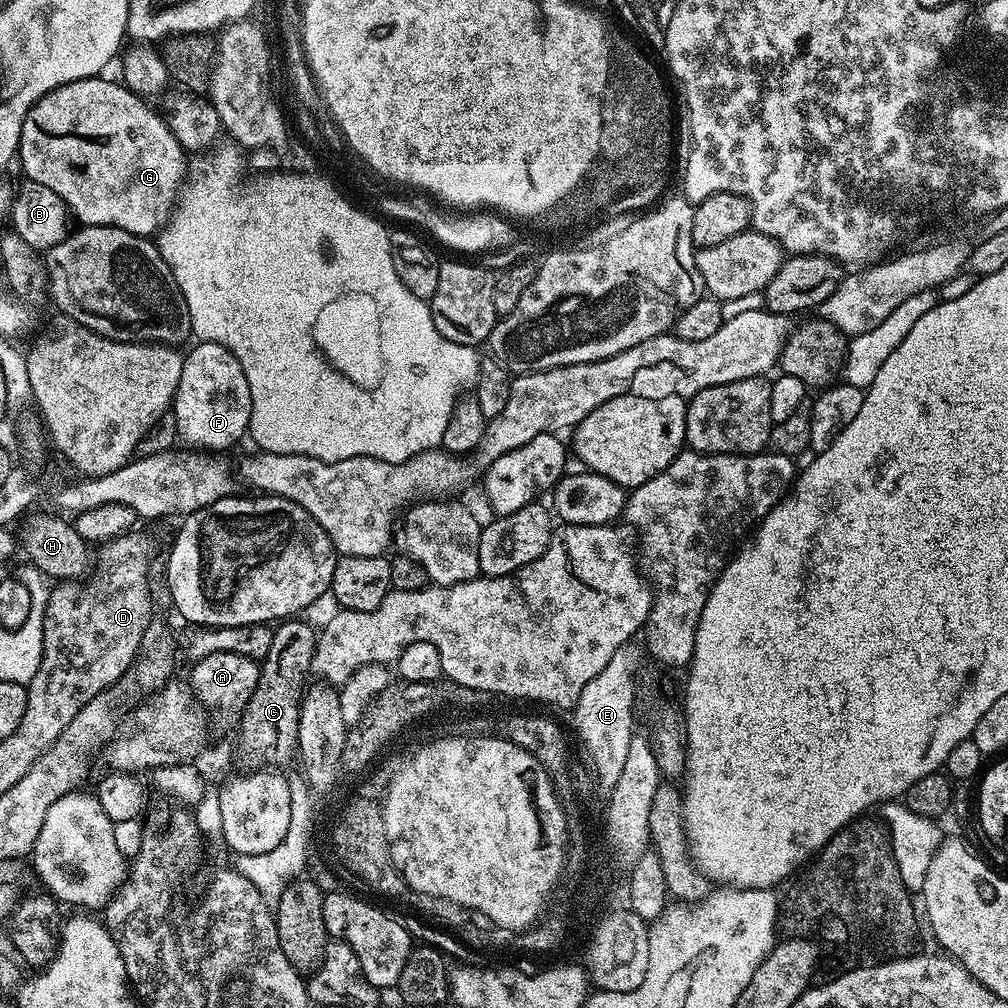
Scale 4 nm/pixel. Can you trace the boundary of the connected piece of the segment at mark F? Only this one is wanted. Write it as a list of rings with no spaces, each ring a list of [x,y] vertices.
[[[196,342],[193,345],[184,356],[182,378],[170,409],[170,414],[176,419],[177,437],[196,450],[232,448],[240,439],[245,439],[250,422],[252,403],[246,374],[242,374],[238,358],[234,358],[226,346],[218,346],[214,342]]]

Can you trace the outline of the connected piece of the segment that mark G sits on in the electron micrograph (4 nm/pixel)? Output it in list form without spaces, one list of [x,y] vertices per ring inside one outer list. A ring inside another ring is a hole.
[[[92,76],[89,80],[79,80],[78,82],[70,82],[58,86],[54,90],[50,90],[42,98],[38,98],[38,102],[34,102],[34,106],[26,114],[26,118],[22,122],[22,134],[20,135],[20,147],[18,149],[18,164],[24,167],[24,176],[29,180],[38,182],[42,186],[50,186],[50,190],[54,190],[54,194],[58,194],[58,198],[62,198],[68,205],[71,215],[80,219],[81,225],[87,226],[114,226],[126,230],[135,236],[151,237],[153,234],[159,233],[163,223],[168,219],[170,211],[174,206],[174,199],[178,194],[178,187],[181,185],[182,179],[186,174],[186,153],[184,147],[178,142],[178,138],[174,138],[174,134],[168,129],[163,115],[159,111],[156,112],[151,108],[147,99],[141,98],[123,83],[112,80],[104,80],[100,76]]]

